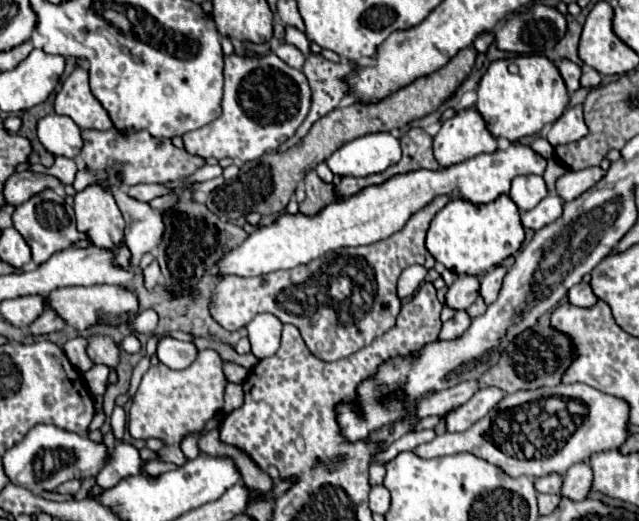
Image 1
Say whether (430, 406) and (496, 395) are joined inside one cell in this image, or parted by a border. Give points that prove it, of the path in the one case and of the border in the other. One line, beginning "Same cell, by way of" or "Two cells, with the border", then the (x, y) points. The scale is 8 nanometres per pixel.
Two cells, with the border (444, 417), (447, 413), (462, 406), (462, 404), (466, 404), (481, 388)

